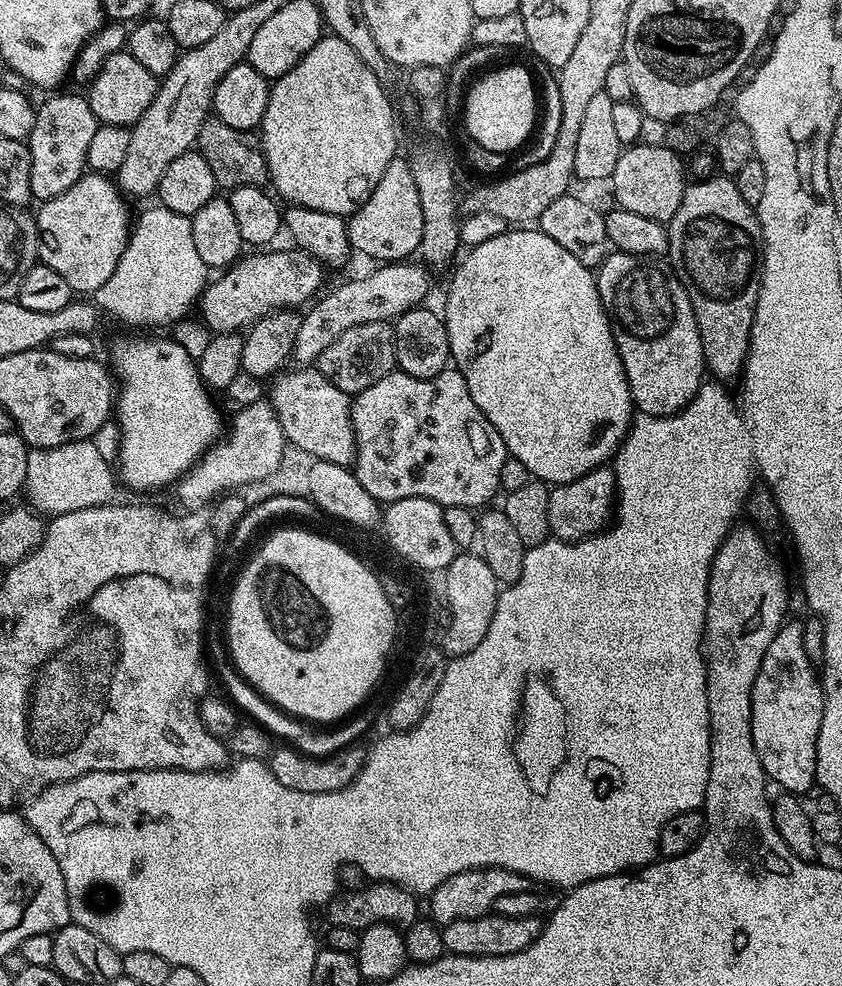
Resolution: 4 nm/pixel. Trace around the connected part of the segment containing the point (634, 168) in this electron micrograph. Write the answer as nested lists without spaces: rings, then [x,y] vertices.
[[[637,142],[621,151],[610,177],[615,203],[630,210],[630,214],[642,214],[642,218],[654,218],[670,222],[682,206],[686,187],[686,164],[677,153],[663,143]]]

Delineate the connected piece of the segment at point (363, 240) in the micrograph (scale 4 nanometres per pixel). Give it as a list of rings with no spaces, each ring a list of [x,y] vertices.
[[[397,158],[390,162],[390,166],[386,166],[386,170],[382,174],[382,178],[378,178],[378,186],[374,186],[374,190],[370,194],[370,198],[366,198],[366,202],[362,202],[362,206],[358,211],[353,212],[347,217],[348,225],[348,242],[353,253],[361,252],[364,256],[376,260],[372,262],[404,262],[409,259],[411,252],[415,253],[422,242],[422,206],[418,199],[418,186],[414,183],[414,174],[412,173],[412,165],[407,159]]]

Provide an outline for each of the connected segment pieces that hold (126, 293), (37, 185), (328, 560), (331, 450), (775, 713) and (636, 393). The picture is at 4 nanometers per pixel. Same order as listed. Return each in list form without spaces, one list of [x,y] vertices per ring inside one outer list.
[[[163,206],[148,208],[140,217],[135,217],[128,234],[128,245],[122,250],[122,258],[118,258],[118,266],[114,266],[114,274],[106,278],[106,282],[96,293],[94,303],[101,313],[109,312],[116,320],[126,324],[138,324],[144,328],[158,324],[170,324],[180,319],[188,311],[193,311],[206,285],[210,280],[210,270],[198,255],[194,246],[194,230],[189,217],[174,214],[174,210]]]
[[[52,94],[49,100],[44,100],[35,109],[36,117],[34,118],[33,128],[29,131],[26,143],[28,149],[30,150],[30,190],[32,191],[32,199],[36,202],[43,202],[49,200],[50,198],[58,198],[58,194],[62,194],[66,190],[70,190],[70,186],[74,186],[74,182],[78,182],[80,177],[85,175],[86,165],[88,159],[86,158],[86,150],[90,150],[90,138],[94,138],[94,130],[98,127],[98,121],[94,110],[90,110],[87,99],[83,95],[80,96],[56,96],[60,94]]]
[[[284,528],[276,532],[256,552],[256,557],[245,566],[232,588],[232,601],[228,604],[228,625],[226,631],[232,636],[230,647],[236,648],[236,660],[240,660],[240,668],[260,684],[265,692],[272,692],[280,704],[288,704],[288,708],[296,708],[296,712],[304,712],[304,716],[340,716],[340,712],[355,713],[361,707],[360,696],[368,689],[368,684],[376,680],[376,672],[380,672],[380,660],[384,660],[384,648],[388,648],[388,640],[392,640],[392,612],[388,612],[388,604],[384,604],[384,596],[380,596],[380,588],[376,588],[375,571],[354,551],[347,552],[336,540],[327,540],[316,532],[307,532],[304,528]]]
[[[296,366],[293,372],[284,370],[271,381],[272,396],[270,403],[278,414],[278,422],[284,431],[284,439],[289,445],[306,450],[314,460],[325,460],[345,466],[351,465],[356,459],[356,435],[352,425],[352,400],[349,393],[338,390],[334,382],[330,382],[312,366]]]
[[[786,622],[778,630],[778,634],[774,634],[774,642],[770,642],[770,647],[766,649],[766,658],[762,658],[762,666],[758,670],[758,678],[754,678],[754,686],[752,687],[752,741],[754,742],[754,750],[758,750],[758,758],[762,762],[762,770],[765,777],[773,785],[776,783],[780,790],[783,790],[785,793],[801,794],[800,792],[808,792],[816,784],[816,747],[818,746],[818,730],[822,726],[823,713],[824,686],[821,677],[818,675],[817,665],[812,664],[810,658],[806,656],[804,625],[800,622],[797,622],[797,624]]]
[[[612,250],[601,262],[595,278],[600,301],[612,322],[614,342],[622,358],[635,411],[646,416],[673,416],[680,412],[696,397],[696,392],[706,376],[706,365],[690,294],[676,276],[671,263],[655,256],[639,256]]]

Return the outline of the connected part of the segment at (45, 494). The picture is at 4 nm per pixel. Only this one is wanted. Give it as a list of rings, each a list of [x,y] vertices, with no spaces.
[[[93,439],[75,440],[52,448],[31,449],[27,458],[25,497],[27,503],[44,516],[61,516],[74,510],[111,503],[116,476]]]

